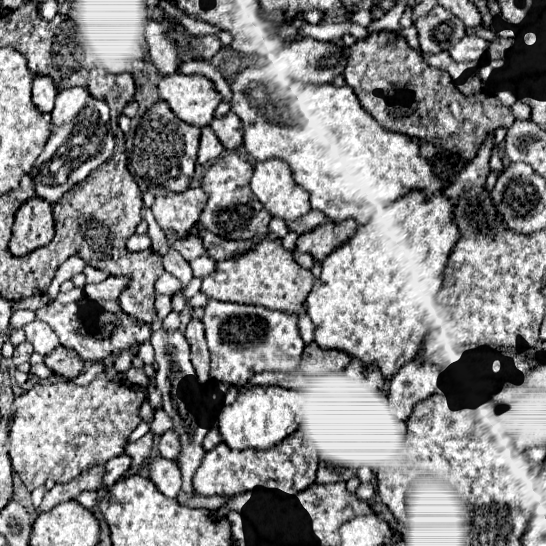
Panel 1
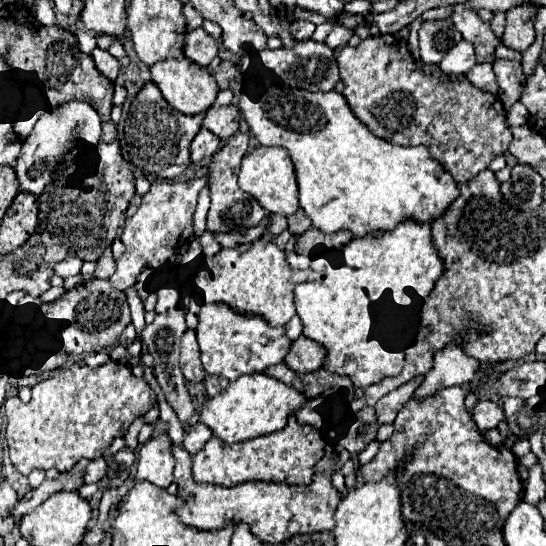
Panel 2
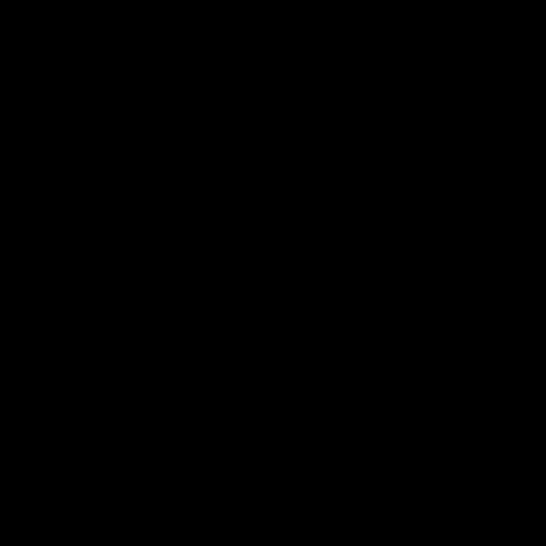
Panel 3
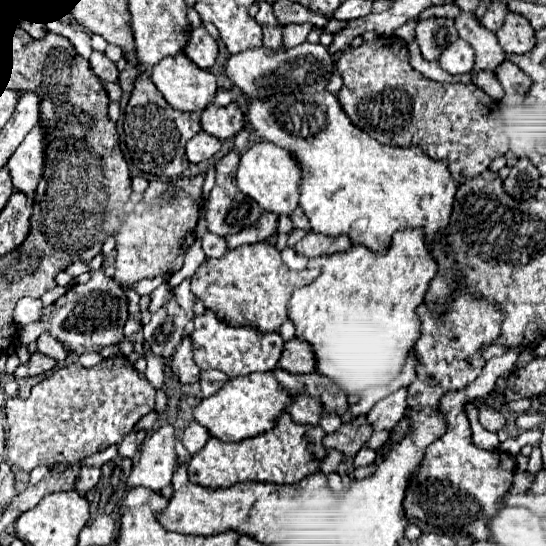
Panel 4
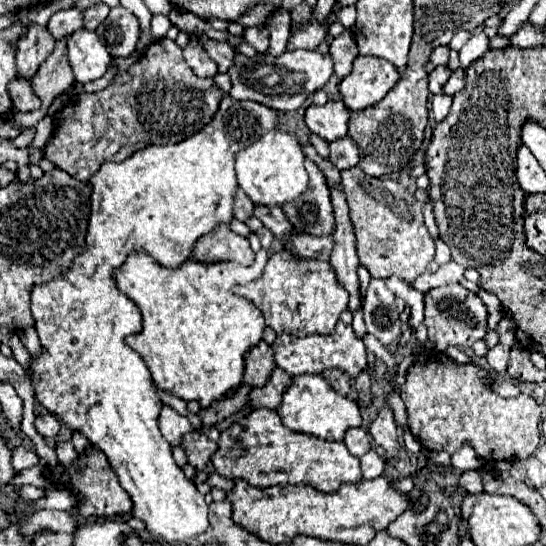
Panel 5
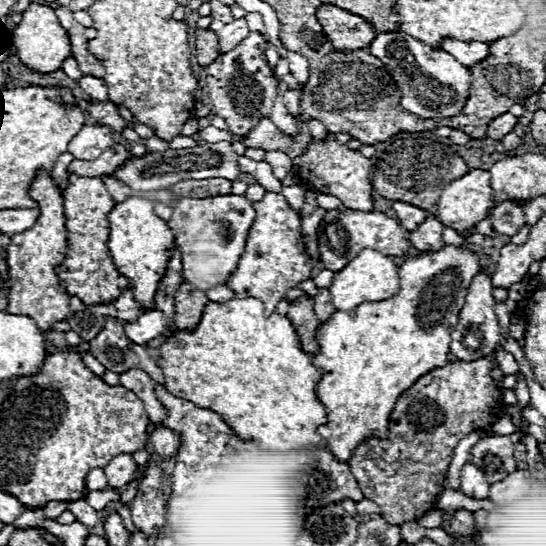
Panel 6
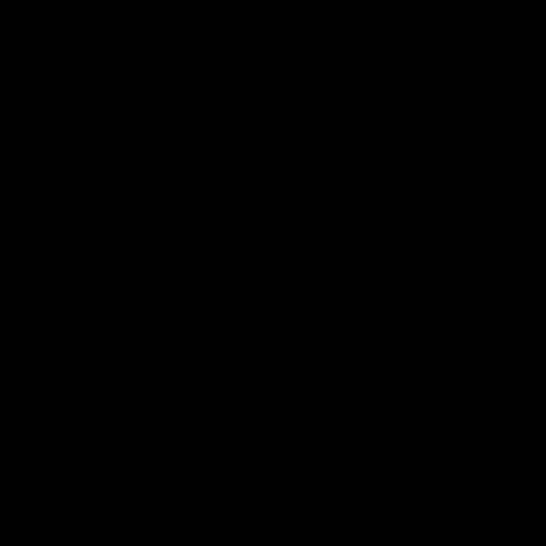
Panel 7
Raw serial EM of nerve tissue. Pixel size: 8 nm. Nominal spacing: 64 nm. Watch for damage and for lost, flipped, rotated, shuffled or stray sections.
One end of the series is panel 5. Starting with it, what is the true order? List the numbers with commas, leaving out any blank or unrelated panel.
5, 4, 2, 6, 1

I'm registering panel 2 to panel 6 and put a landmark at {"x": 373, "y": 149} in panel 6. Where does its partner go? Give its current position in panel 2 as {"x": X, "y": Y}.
{"x": 141, "y": 184}

